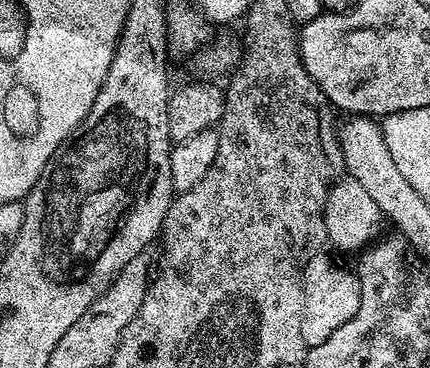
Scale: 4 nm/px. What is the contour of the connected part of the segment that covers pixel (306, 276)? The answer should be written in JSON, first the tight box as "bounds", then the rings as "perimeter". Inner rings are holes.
{"bounds":[300,253,360,348],"perimeter":[[[315,253],[305,260],[302,272],[302,316],[300,337],[307,348],[320,345],[344,325],[360,309],[360,281],[353,270],[333,263],[323,253]]]}

